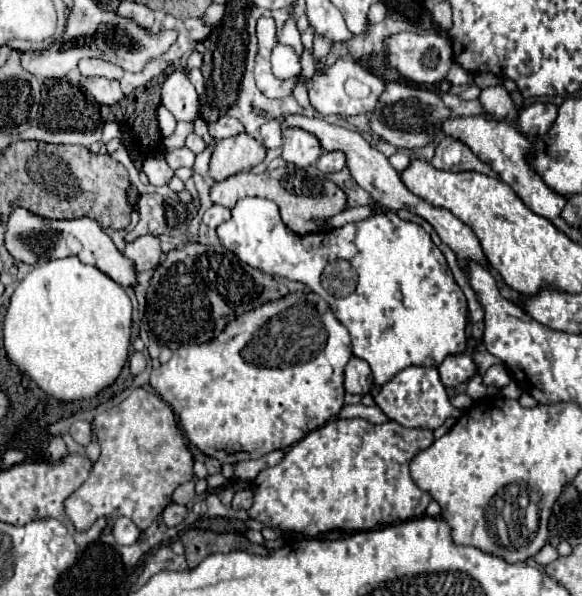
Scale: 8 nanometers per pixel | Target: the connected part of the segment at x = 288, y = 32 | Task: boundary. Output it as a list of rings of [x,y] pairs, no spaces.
[[[289,17],[283,25],[283,35],[279,35],[279,43],[283,45],[291,45],[299,55],[303,51],[303,45],[301,45],[301,33],[297,29],[297,23],[295,23],[295,17]]]

